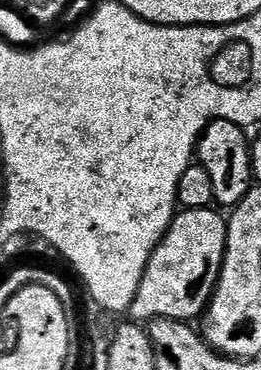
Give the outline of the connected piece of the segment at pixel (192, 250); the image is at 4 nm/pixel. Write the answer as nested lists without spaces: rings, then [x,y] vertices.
[[[198,207],[192,211],[183,209],[176,214],[167,226],[163,239],[155,246],[155,252],[149,257],[137,295],[131,303],[129,315],[132,320],[150,321],[161,318],[195,321],[203,315],[209,300],[209,287],[207,289],[203,282],[207,275],[214,276],[219,271],[226,249],[227,224],[224,216],[221,217],[218,213],[220,214],[218,210],[211,207]]]

